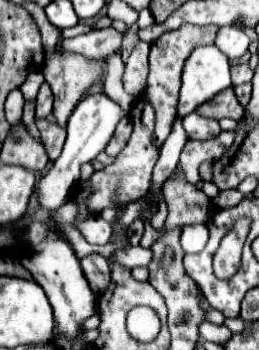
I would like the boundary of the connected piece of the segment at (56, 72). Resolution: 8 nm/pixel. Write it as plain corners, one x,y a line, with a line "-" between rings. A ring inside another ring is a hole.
53,49
53,55
47,55
45,67
43,67
43,77
51,85
53,95
55,95
55,105
53,105
53,115
57,119
59,127
65,127
69,115
73,113
75,105
87,95
91,85
99,83
103,77
103,65
93,59
85,59
79,53
67,53
61,49

